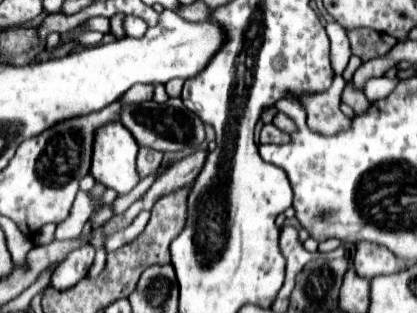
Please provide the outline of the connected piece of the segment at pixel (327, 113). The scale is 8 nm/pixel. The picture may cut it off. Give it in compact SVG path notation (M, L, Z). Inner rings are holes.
M334 76L332 86L328 90L320 94L300 94L300 98L296 98L294 94L288 94L288 100L304 106L310 130L320 134L334 134L350 126L350 118L346 118L338 108L344 86L346 86L344 78Z

